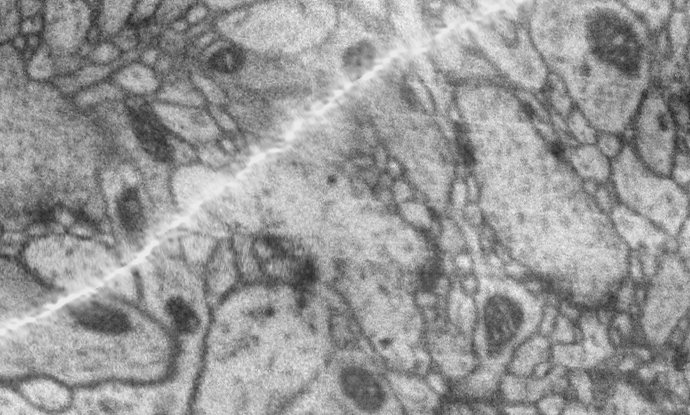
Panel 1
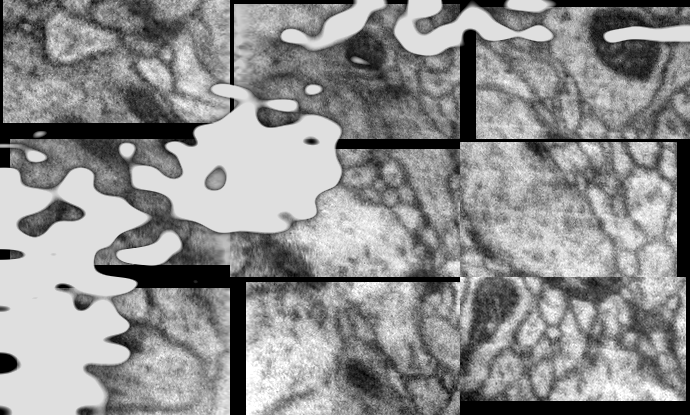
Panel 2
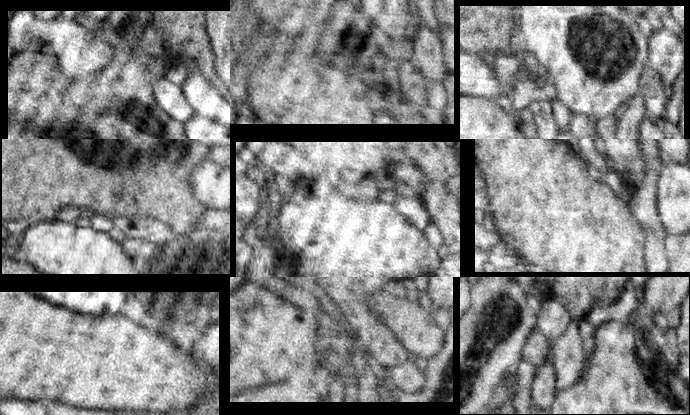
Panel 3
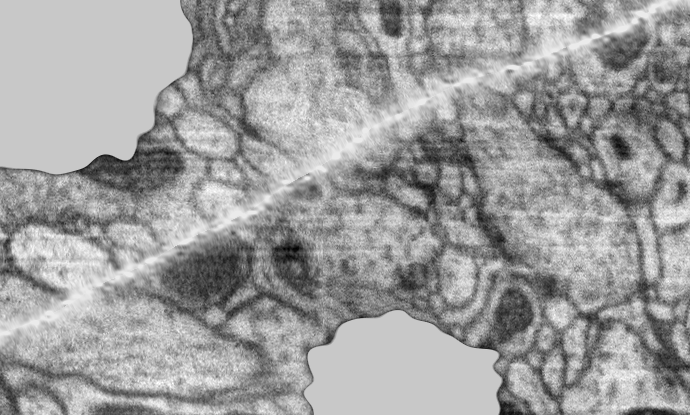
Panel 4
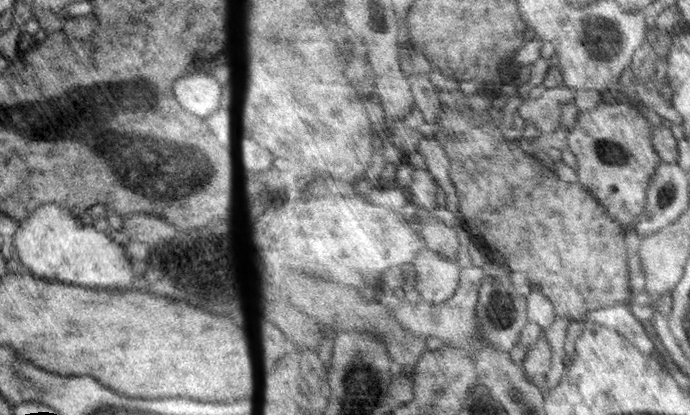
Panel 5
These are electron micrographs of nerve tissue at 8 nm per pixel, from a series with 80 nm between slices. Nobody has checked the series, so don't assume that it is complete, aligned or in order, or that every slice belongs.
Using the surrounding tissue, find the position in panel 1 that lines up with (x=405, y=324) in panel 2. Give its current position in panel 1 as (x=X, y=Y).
(x=394, y=323)

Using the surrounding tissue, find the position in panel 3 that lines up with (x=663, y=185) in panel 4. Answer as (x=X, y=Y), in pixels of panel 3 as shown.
(x=671, y=183)

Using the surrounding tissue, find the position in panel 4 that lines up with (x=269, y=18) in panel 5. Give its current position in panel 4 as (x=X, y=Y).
(x=296, y=20)

